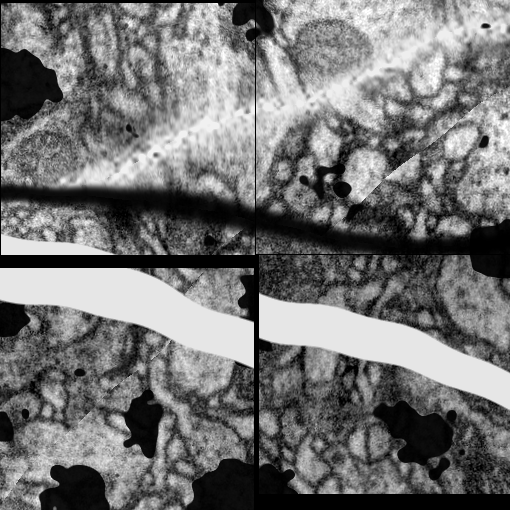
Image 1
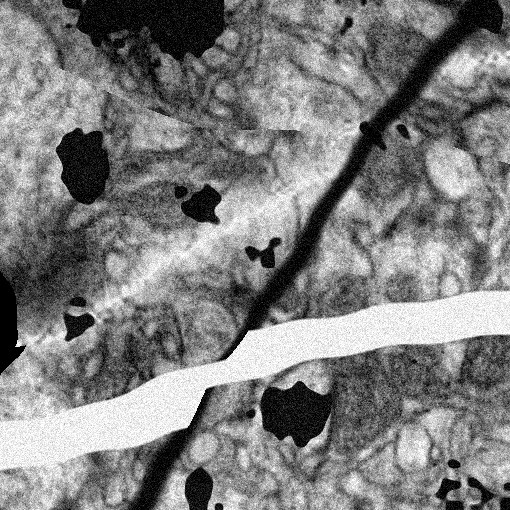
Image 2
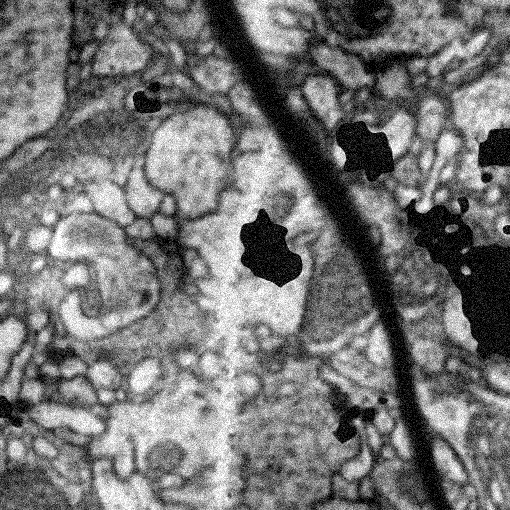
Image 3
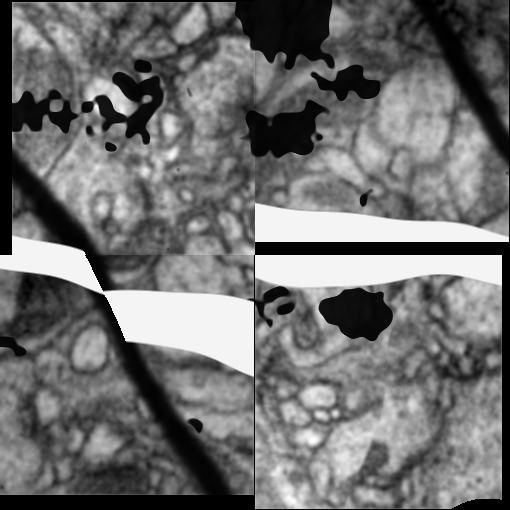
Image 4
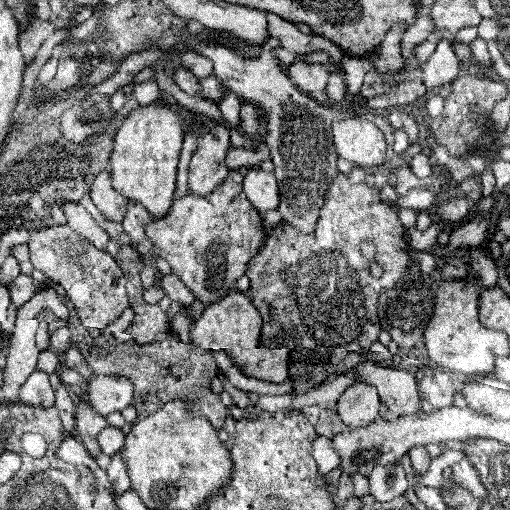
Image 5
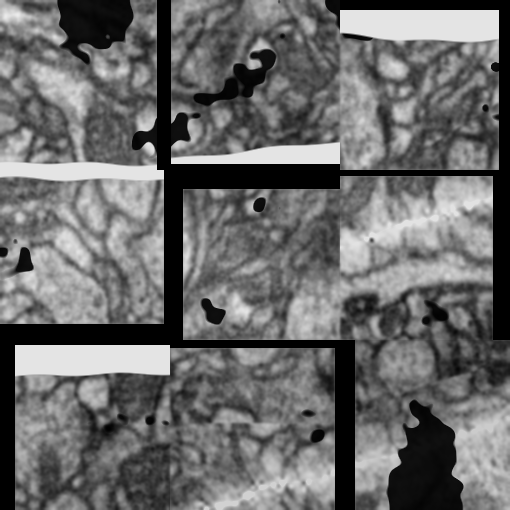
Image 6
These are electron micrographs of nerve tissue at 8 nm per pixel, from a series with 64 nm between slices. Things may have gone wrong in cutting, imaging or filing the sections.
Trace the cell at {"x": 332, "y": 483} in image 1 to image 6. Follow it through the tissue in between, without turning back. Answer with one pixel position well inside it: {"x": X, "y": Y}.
{"x": 387, "y": 326}

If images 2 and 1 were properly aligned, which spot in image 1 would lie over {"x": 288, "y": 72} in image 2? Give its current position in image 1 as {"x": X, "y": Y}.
{"x": 218, "y": 43}

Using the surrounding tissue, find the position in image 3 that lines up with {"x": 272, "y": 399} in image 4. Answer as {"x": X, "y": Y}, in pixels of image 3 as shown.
{"x": 56, "y": 378}

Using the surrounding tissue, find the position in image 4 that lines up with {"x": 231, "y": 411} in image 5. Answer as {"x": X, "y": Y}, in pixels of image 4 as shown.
{"x": 448, "y": 370}

